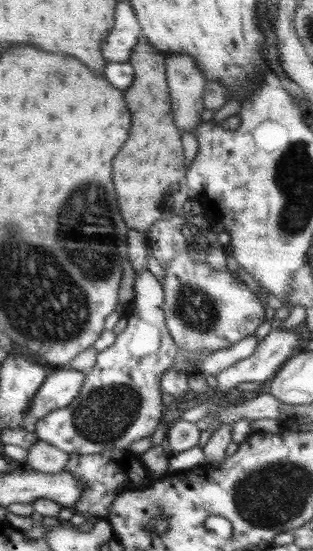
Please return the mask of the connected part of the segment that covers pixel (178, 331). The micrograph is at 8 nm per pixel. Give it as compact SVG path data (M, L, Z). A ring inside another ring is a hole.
M180 214L160 220L152 225L147 238L151 245L150 254L166 272L161 284L164 289L163 311L166 328L176 346L195 357L201 351L212 353L231 348L242 338L248 338L250 334L255 335L256 329L265 322L265 308L262 307L252 289L227 268L215 270L206 260L201 261L190 257L186 250L186 238L182 236L182 226L184 226L184 218L180 218Z

